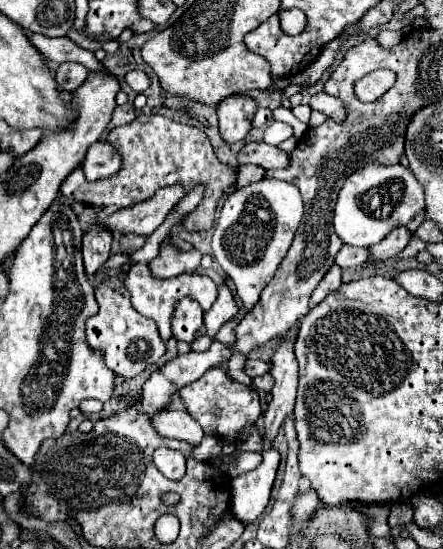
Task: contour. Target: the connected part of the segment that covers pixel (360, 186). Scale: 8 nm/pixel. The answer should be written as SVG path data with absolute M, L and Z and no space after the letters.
M367 164L347 176L335 204L335 230L337 236L351 246L371 246L383 240L393 228L407 226L419 212L425 210L425 190L415 174L403 166Z

